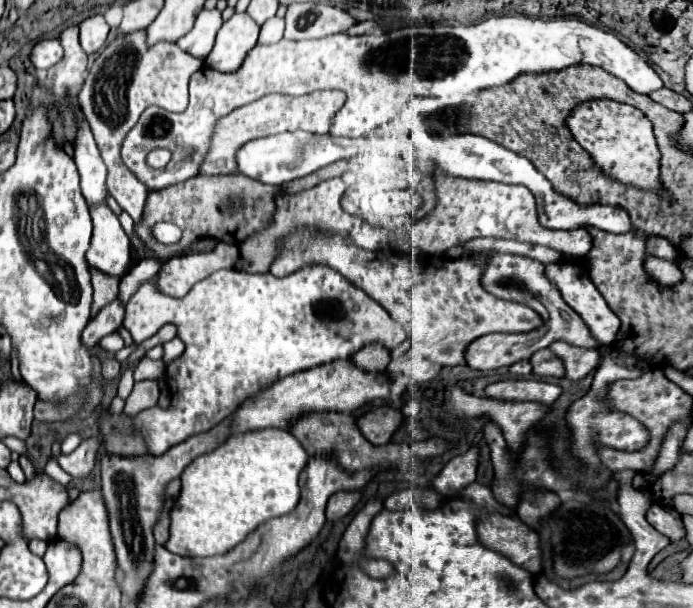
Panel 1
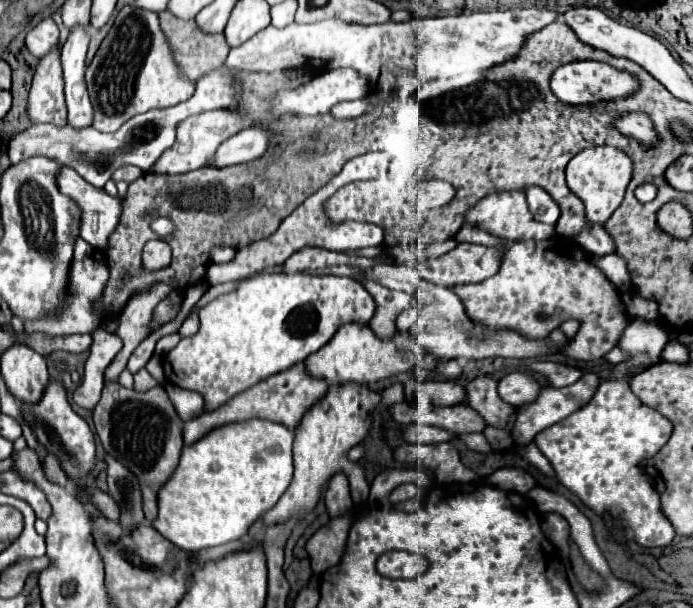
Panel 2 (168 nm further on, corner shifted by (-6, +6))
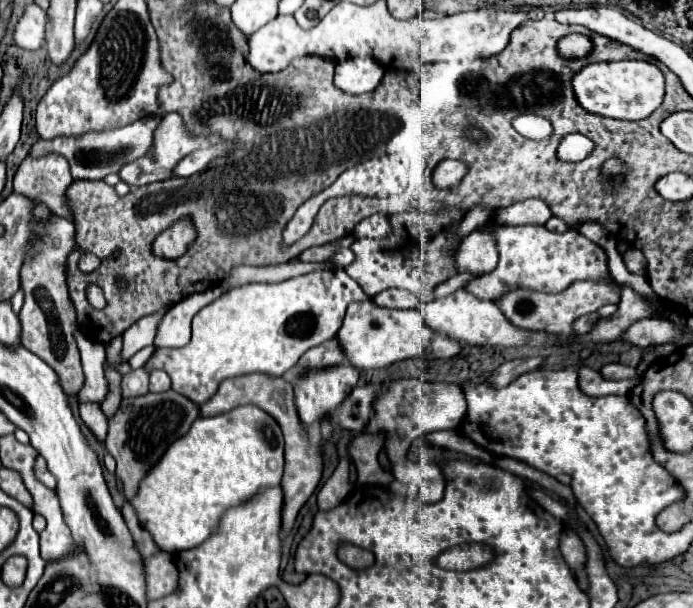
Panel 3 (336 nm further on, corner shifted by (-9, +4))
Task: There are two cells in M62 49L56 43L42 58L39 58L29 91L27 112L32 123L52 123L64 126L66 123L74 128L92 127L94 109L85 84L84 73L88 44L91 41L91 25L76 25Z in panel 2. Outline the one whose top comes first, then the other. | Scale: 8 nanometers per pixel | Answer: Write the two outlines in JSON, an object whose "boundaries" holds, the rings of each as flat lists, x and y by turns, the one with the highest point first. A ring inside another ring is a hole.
{"boundaries":[[[76,25,61,49,61,62,65,83,67,123,70,127,92,127,94,109,85,84,84,73,88,44,91,41,91,25]],[[60,44,39,58,29,91,27,112,32,123,67,123]]]}

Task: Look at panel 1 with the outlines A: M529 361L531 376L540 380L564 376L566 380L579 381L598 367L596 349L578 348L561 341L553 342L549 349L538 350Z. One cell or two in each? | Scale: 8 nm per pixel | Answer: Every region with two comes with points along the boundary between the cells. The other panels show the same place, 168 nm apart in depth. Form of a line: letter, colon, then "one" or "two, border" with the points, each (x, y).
A: two, border (549, 348), (561, 361), (564, 375)

